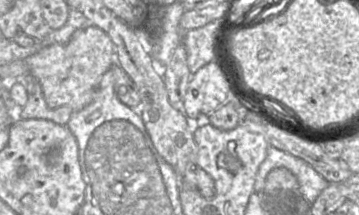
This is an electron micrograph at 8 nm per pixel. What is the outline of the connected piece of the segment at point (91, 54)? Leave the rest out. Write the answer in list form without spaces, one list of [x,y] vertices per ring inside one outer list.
[[[91,25],[76,30],[67,43],[45,46],[24,61],[39,81],[49,108],[68,106],[77,112],[96,98],[102,76],[115,63],[114,44],[106,32]]]

